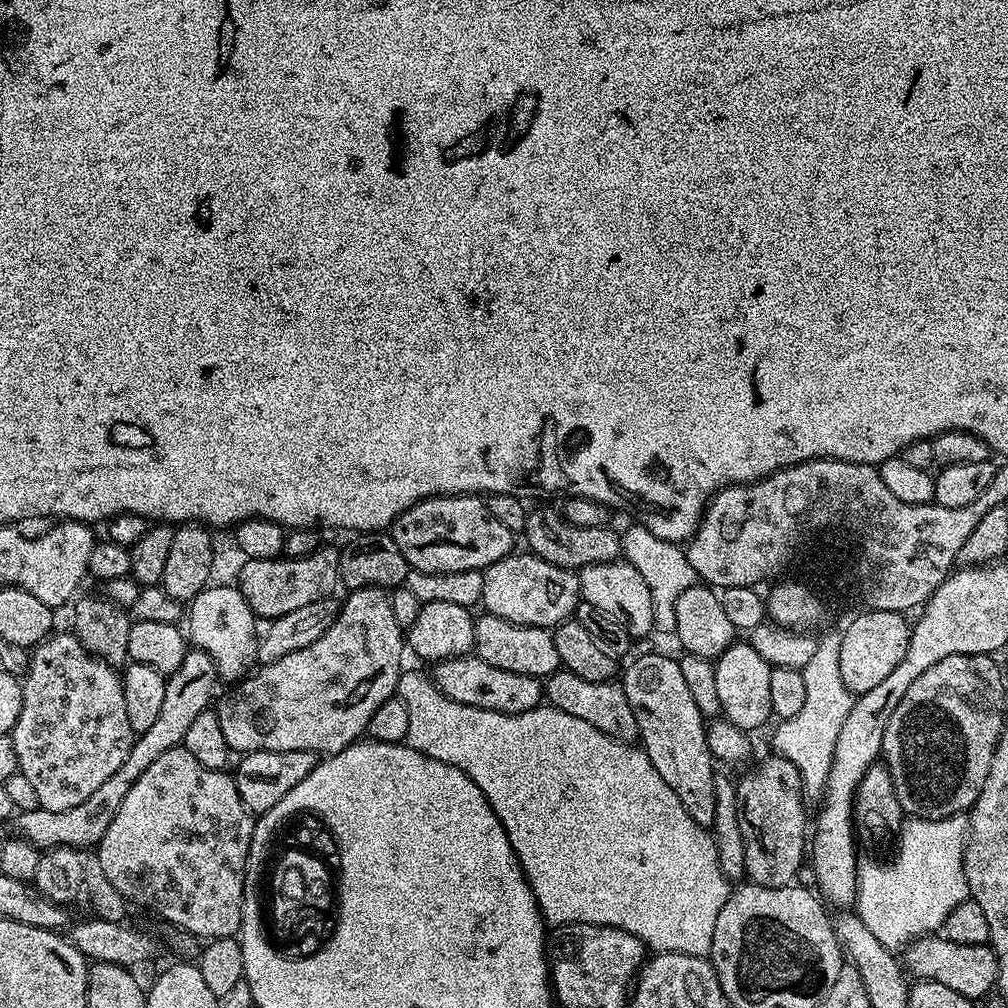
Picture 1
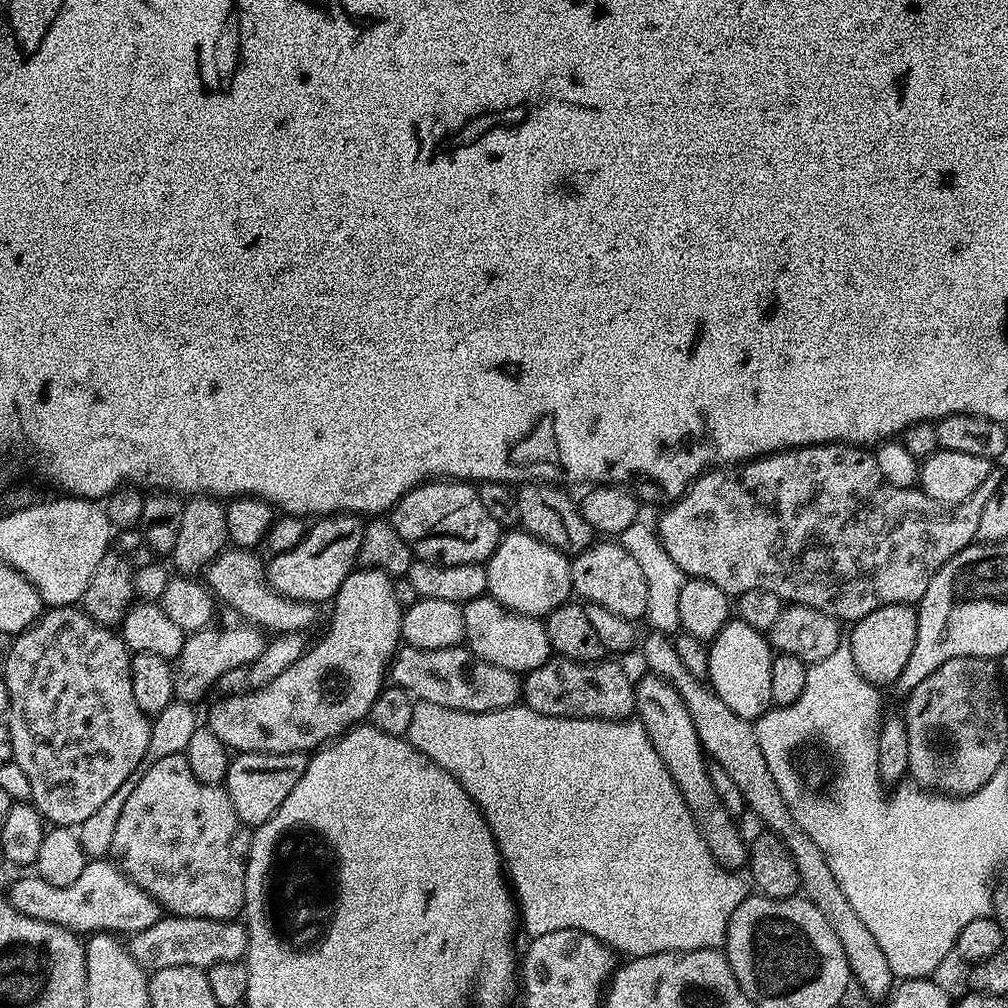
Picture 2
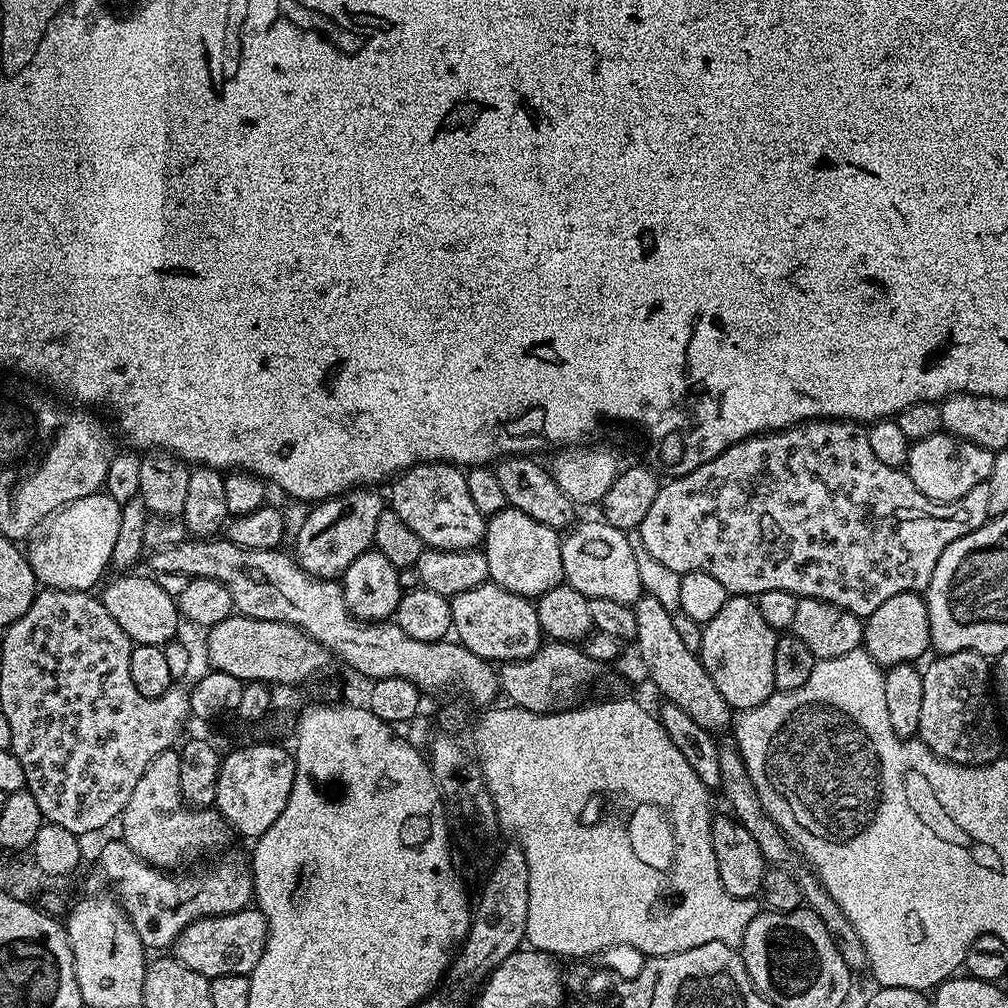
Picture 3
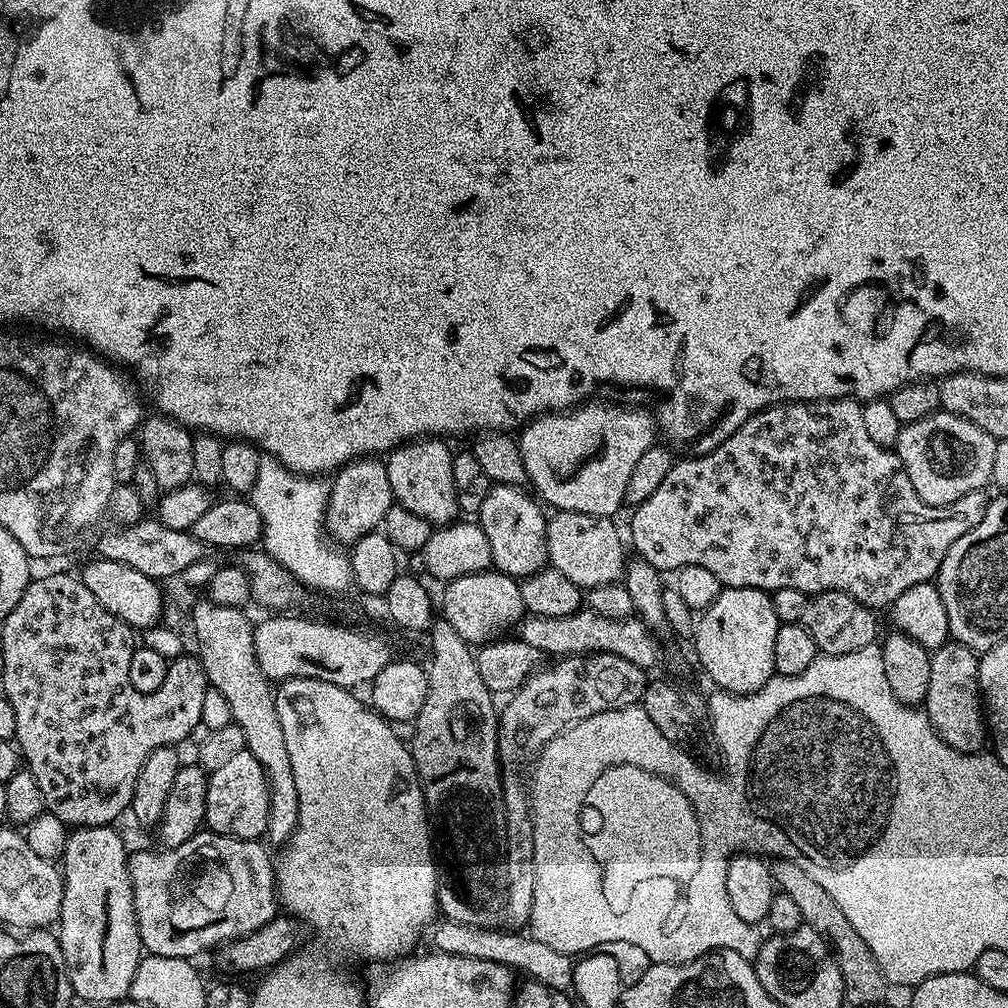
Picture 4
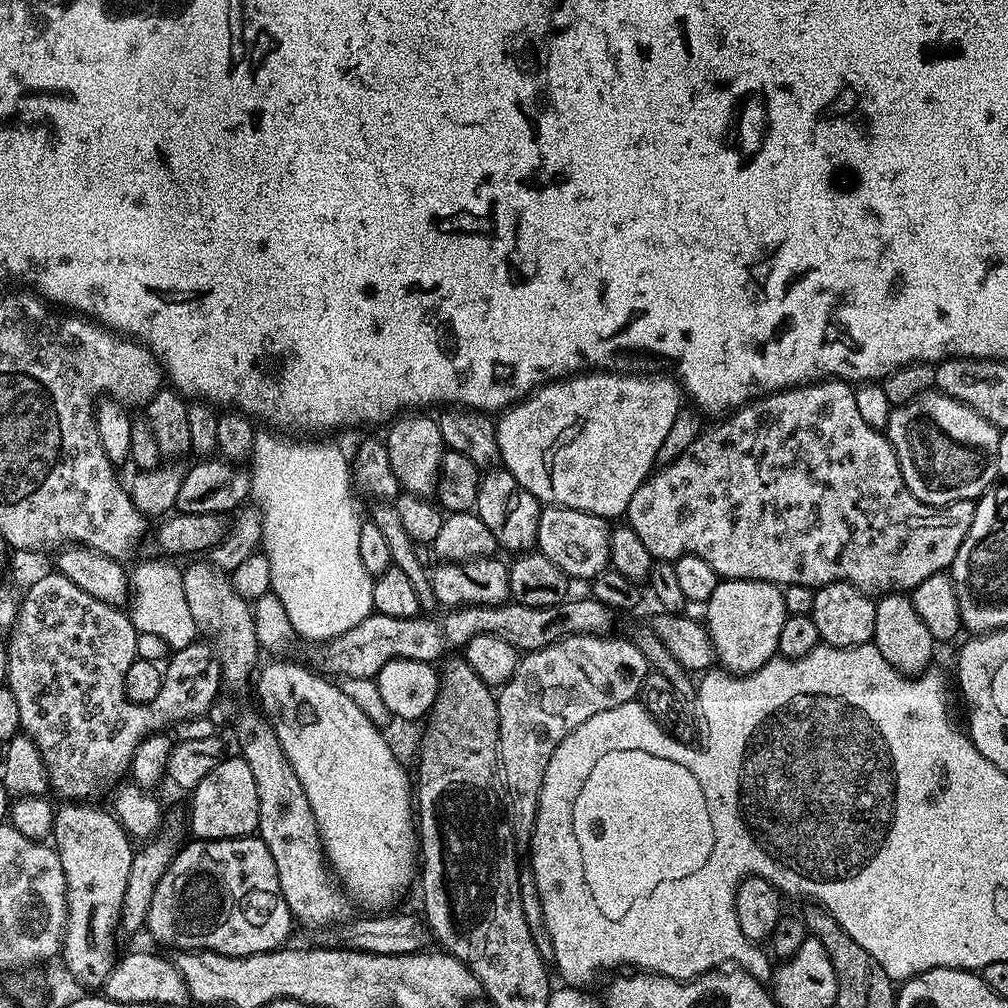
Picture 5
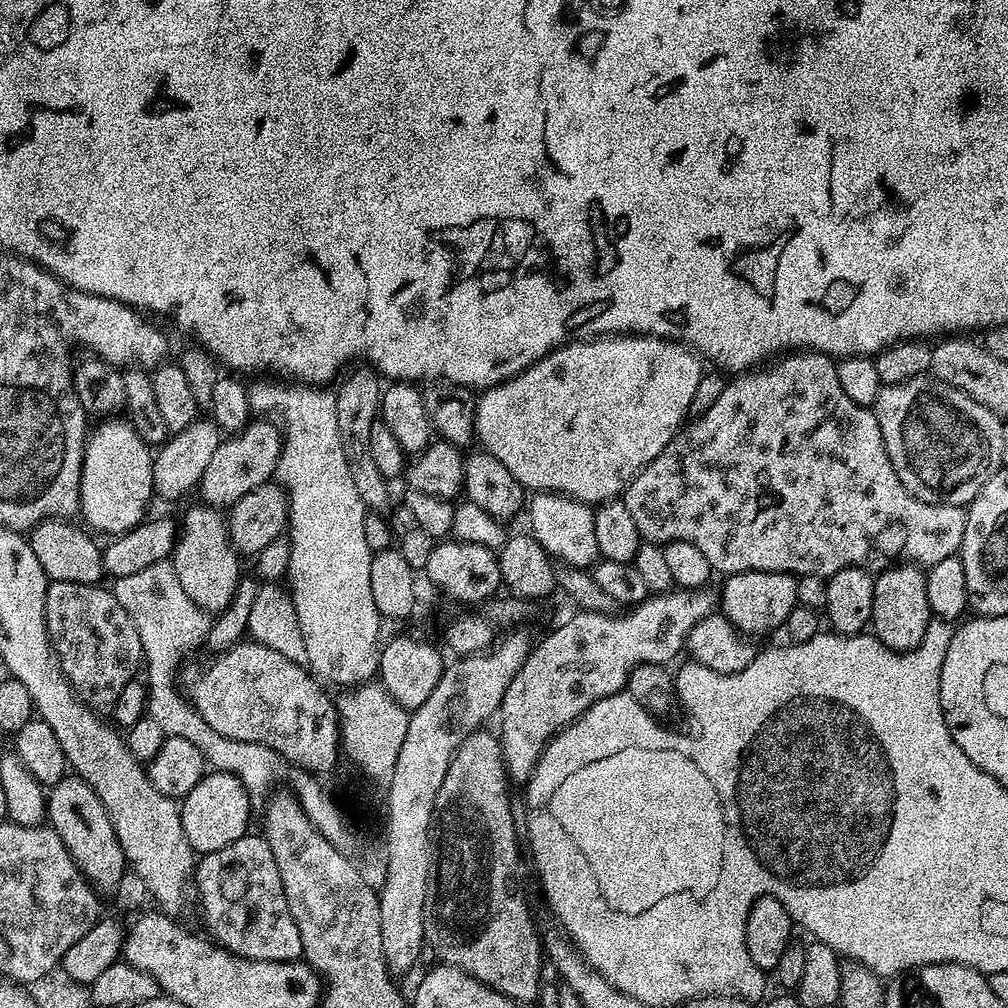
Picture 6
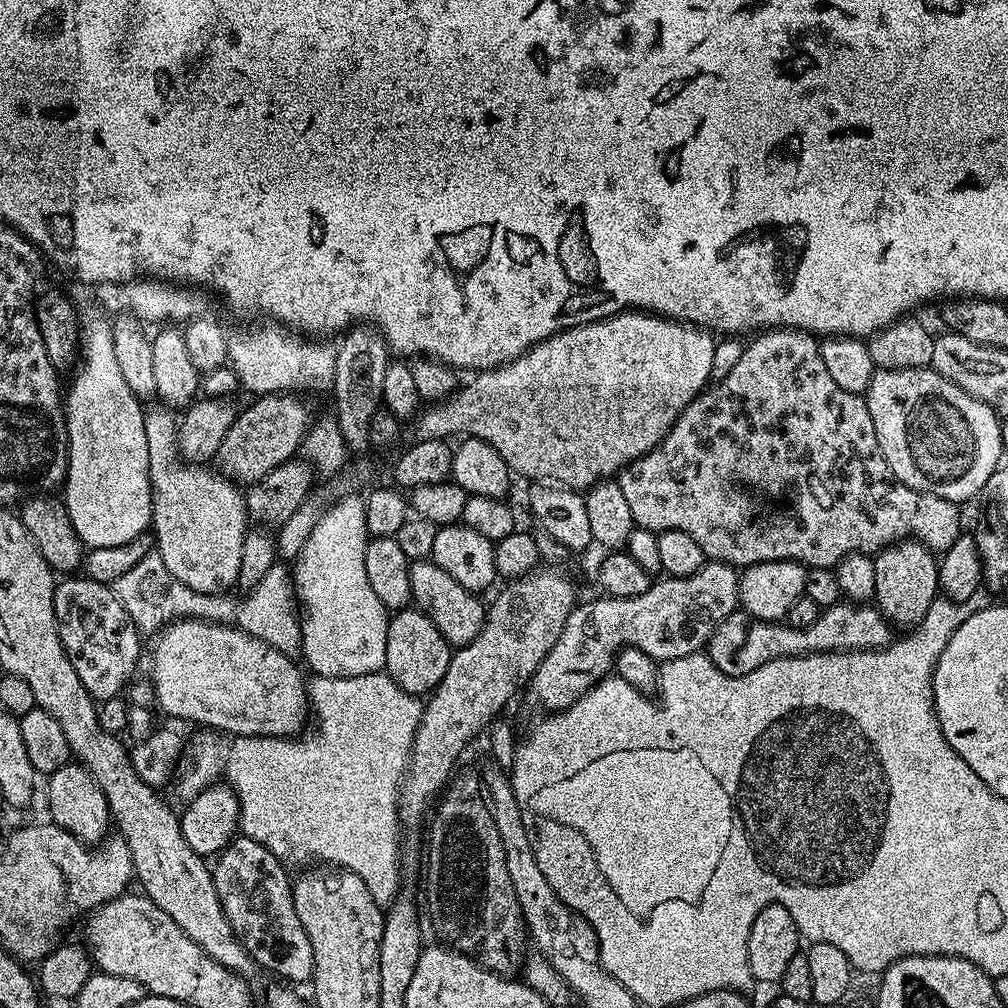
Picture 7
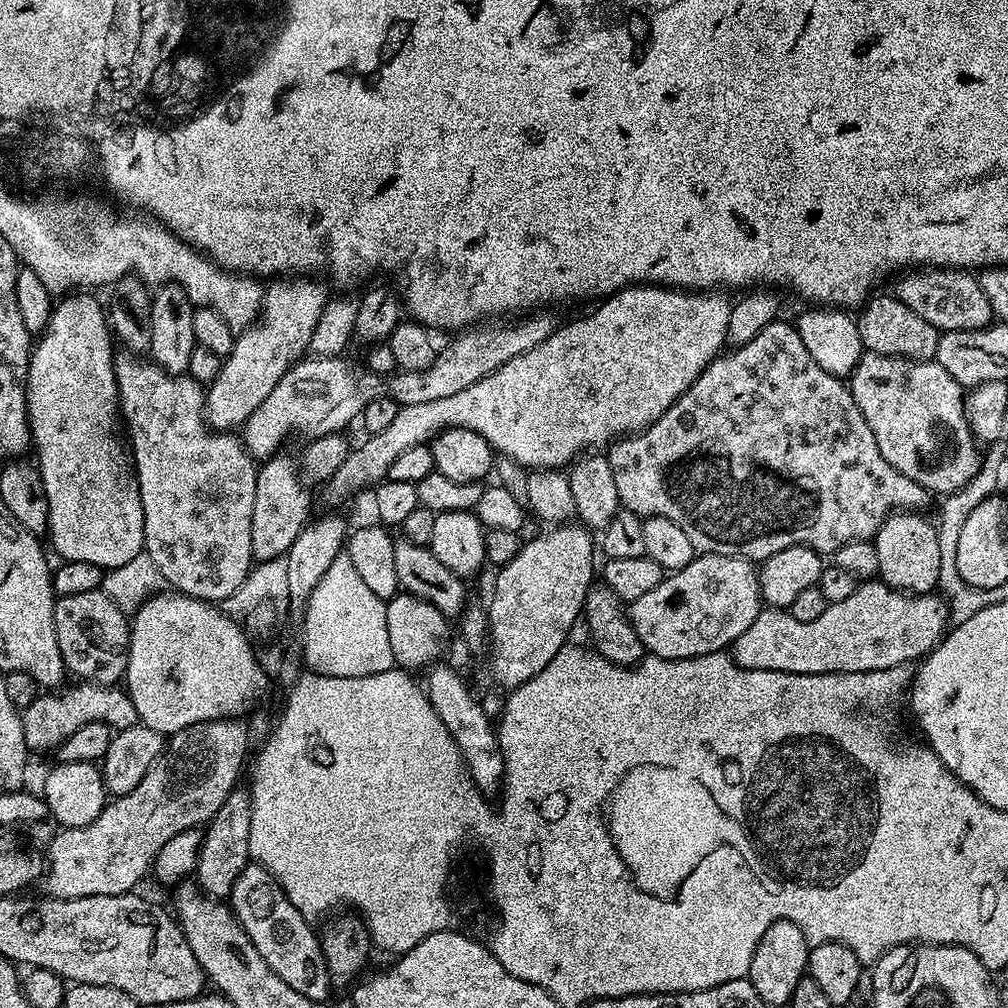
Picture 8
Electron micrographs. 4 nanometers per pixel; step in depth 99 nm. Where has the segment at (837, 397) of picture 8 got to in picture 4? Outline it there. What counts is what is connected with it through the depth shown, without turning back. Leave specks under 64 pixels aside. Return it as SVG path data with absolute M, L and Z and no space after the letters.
M851 398L842 400L798 400L787 404L773 404L761 412L755 412L726 442L722 442L705 456L690 456L675 461L666 474L666 479L646 502L635 505L632 511L632 544L636 547L635 555L650 562L650 566L657 568L661 574L675 573L682 566L706 566L714 578L726 588L760 588L769 594L789 588L802 590L809 594L817 592L841 592L850 594L850 598L858 598L868 608L873 610L887 609L902 594L902 590L910 590L910 586L929 583L935 577L936 571L942 566L942 558L982 518L988 509L990 499L987 491L971 492L958 502L950 502L946 506L934 506L922 502L918 498L918 490L914 490L906 470L900 464L892 448L878 446L878 442L870 439L866 430L863 407Z

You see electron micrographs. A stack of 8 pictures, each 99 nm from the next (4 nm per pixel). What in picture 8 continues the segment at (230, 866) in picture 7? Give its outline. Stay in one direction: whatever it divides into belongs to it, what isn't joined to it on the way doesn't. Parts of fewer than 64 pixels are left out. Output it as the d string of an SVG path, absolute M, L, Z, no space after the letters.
M250 862L242 870L242 874L234 882L230 897L230 907L236 921L243 926L250 942L262 958L266 958L266 966L290 986L290 990L298 990L298 994L311 1000L327 1001L328 995L334 991L332 977L328 975L328 967L324 961L324 951L320 945L317 929L286 898L280 883L261 864Z

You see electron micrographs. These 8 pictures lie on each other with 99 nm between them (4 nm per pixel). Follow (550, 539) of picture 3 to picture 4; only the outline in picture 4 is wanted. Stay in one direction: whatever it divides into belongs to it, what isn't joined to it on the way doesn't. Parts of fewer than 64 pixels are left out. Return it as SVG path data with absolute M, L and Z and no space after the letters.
M497 484L489 490L486 502L482 502L482 510L478 514L478 522L482 530L486 530L486 538L490 541L492 568L517 578L533 576L548 564L546 512L524 491L523 487L514 484Z

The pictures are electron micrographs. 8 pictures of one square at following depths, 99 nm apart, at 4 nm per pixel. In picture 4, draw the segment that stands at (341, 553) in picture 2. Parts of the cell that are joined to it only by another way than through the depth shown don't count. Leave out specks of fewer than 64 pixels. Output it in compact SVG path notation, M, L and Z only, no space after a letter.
M357 458L339 469L335 473L334 479L336 481L331 481L328 491L328 508L324 512L324 530L337 545L351 546L358 542L358 538L377 531L383 525L386 510L390 510L390 506L394 502L390 490L390 478L386 474L386 463L383 459Z

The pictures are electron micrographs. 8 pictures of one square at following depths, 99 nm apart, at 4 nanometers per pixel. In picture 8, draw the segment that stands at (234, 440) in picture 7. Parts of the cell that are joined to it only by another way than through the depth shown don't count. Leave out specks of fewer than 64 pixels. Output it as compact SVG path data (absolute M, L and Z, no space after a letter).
M317 356L303 357L292 365L278 380L270 394L262 404L252 412L247 422L242 426L242 439L244 446L253 459L263 462L271 456L277 455L291 430L306 435L306 438L316 439L326 434L341 433L354 419L361 417L366 405L378 397L389 393L389 383L376 372L361 369L355 371L342 356Z

